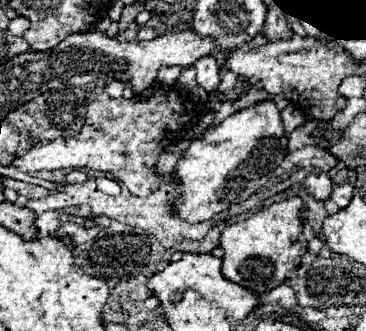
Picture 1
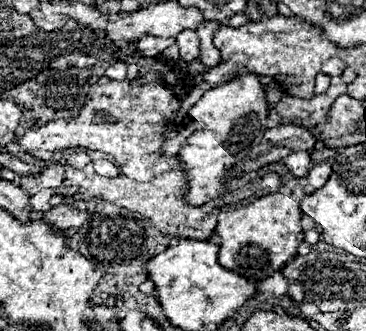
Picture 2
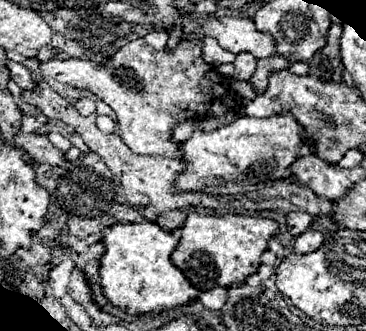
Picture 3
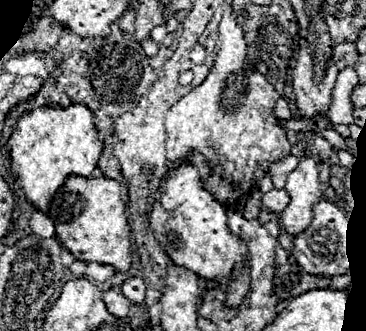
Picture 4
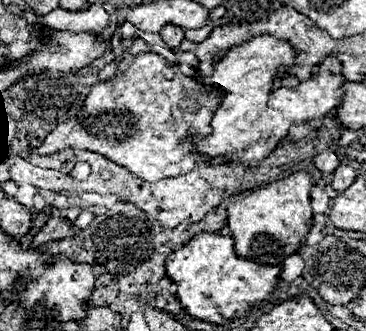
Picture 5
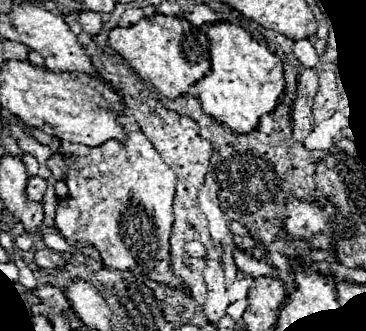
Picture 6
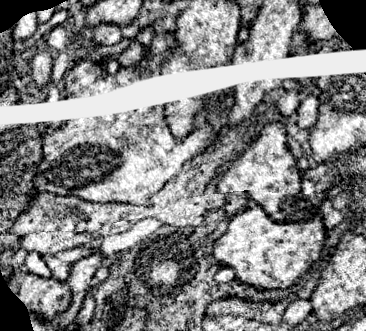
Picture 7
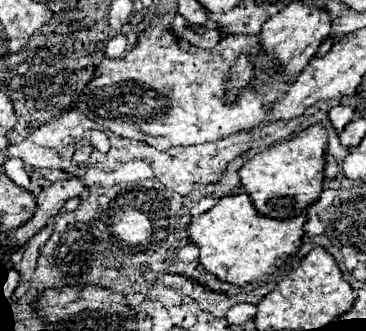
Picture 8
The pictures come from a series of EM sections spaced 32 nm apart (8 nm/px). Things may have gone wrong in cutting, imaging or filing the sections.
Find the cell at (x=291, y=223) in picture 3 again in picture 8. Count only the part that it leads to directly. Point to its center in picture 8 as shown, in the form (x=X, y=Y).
(x=340, y=116)

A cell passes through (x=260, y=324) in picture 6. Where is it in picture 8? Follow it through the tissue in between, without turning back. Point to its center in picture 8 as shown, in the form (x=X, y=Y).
(x=12, y=206)

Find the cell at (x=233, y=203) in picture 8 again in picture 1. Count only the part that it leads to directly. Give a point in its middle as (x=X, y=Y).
(x=201, y=306)

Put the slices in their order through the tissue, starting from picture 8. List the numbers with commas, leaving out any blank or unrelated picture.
8, 7, 6, 5, 4, 3, 2, 1

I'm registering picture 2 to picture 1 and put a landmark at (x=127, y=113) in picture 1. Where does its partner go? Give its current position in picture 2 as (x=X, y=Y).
(x=129, y=98)

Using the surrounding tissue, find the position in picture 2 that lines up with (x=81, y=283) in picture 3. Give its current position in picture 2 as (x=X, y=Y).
(x=150, y=322)

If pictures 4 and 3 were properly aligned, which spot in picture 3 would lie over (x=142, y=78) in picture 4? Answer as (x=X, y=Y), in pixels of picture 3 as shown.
(x=95, y=166)

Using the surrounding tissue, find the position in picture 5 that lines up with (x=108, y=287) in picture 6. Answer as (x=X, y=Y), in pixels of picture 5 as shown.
(x=77, y=76)

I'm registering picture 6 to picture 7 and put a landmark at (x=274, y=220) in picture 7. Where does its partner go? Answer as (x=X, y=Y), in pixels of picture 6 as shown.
(x=206, y=69)

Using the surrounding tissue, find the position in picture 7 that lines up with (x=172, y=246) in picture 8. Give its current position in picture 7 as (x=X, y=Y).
(x=208, y=272)

